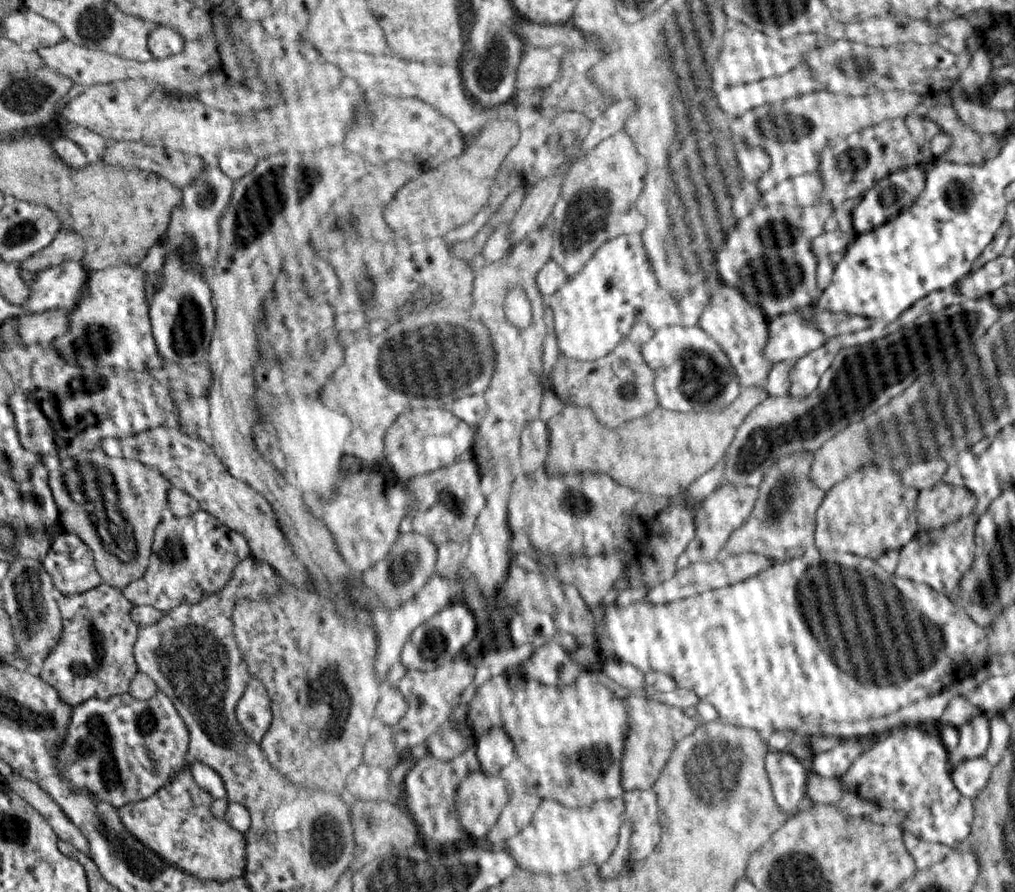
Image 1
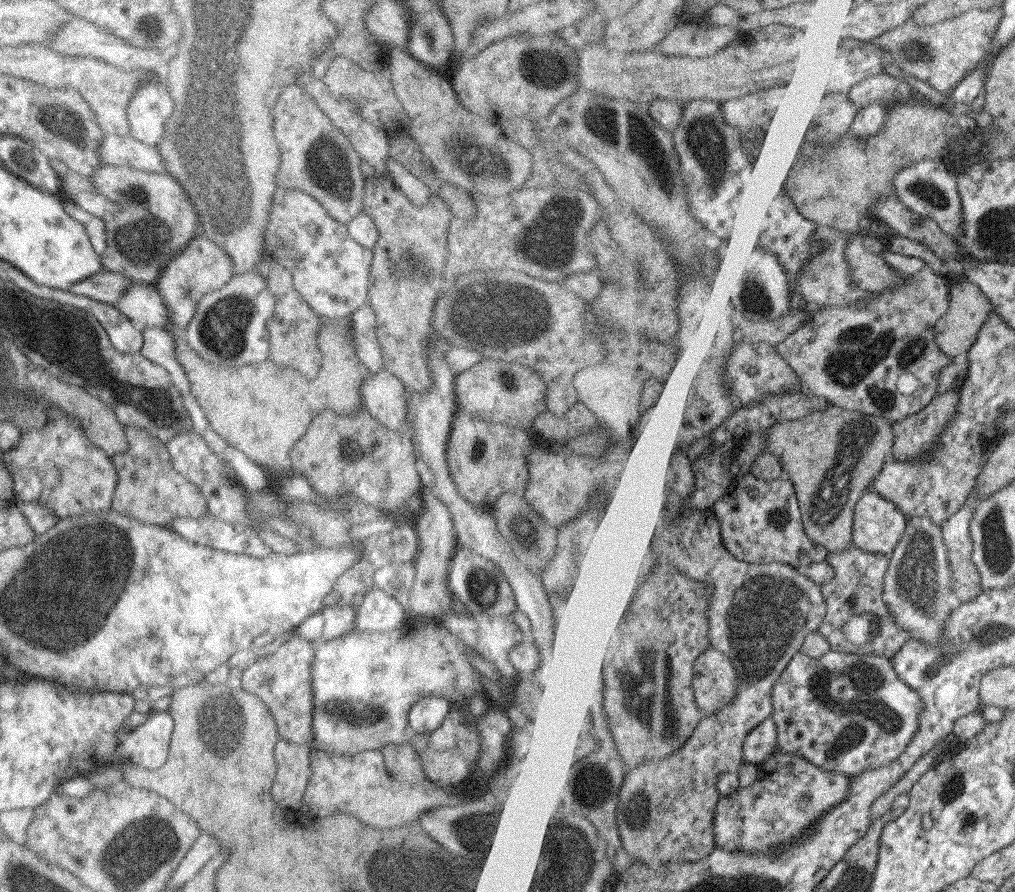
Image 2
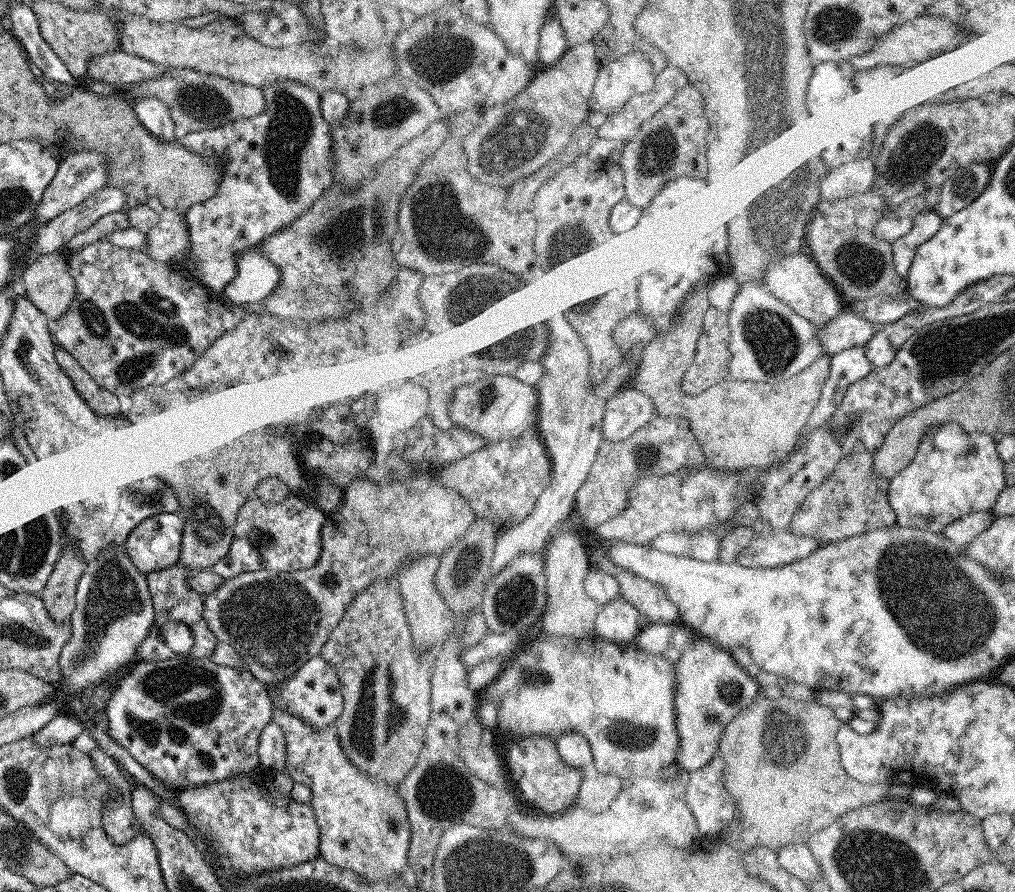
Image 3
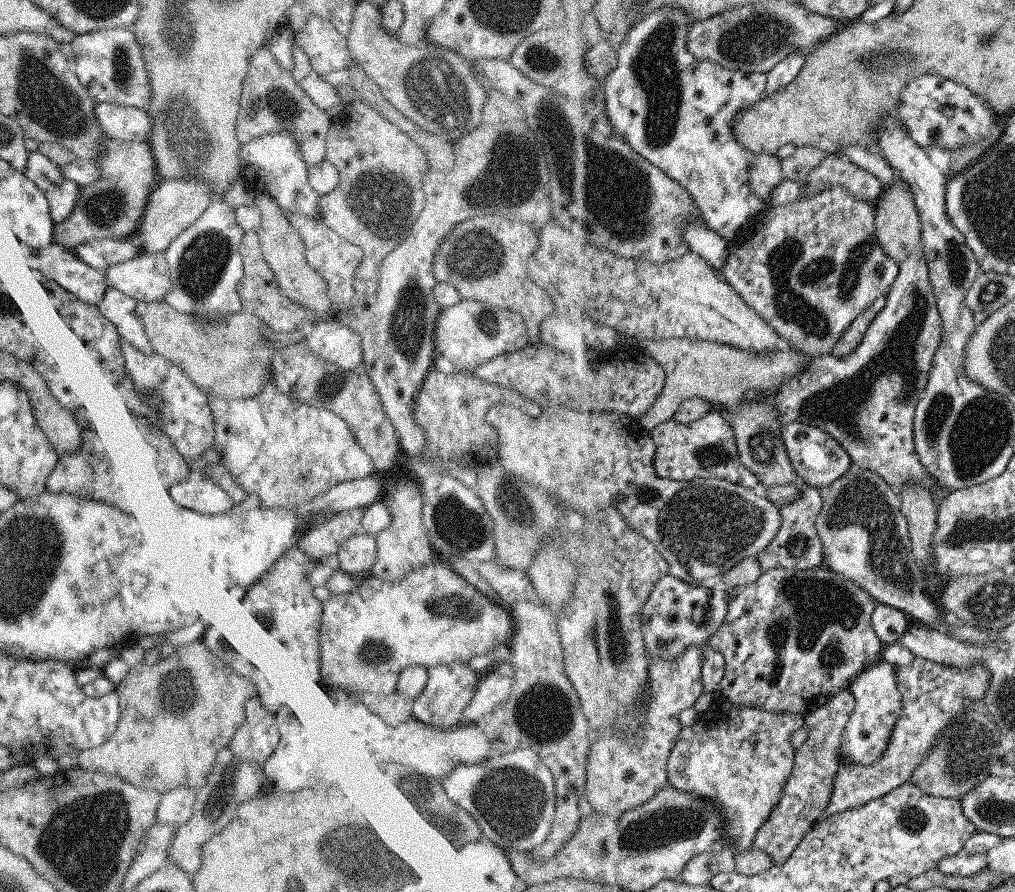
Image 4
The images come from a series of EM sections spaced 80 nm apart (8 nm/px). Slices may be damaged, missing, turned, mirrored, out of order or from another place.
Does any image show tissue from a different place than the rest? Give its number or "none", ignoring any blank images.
none

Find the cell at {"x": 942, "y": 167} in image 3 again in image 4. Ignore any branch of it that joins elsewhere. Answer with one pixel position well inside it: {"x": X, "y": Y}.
{"x": 24, "y": 76}

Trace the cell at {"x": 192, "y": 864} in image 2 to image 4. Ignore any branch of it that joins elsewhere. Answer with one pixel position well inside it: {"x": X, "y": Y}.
{"x": 174, "y": 808}

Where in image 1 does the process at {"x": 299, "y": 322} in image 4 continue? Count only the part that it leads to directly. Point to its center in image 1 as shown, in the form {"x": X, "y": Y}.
{"x": 621, "y": 387}

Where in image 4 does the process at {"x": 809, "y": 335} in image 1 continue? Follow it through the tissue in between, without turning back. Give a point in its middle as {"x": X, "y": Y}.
{"x": 144, "y": 279}

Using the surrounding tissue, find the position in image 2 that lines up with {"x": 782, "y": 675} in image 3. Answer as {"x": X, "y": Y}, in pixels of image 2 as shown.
{"x": 224, "y": 660}

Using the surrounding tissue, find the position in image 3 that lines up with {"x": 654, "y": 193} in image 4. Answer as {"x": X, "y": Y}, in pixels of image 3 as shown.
{"x": 292, "y": 245}

